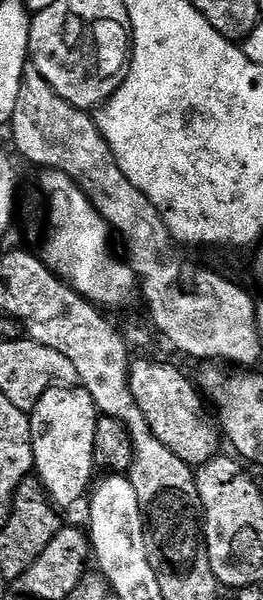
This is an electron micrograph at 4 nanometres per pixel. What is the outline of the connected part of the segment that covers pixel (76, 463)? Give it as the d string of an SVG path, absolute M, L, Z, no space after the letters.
M56 386L43 393L29 418L36 475L46 488L51 503L55 508L63 509L62 507L76 506L82 498L83 502L95 482L94 446L100 418L98 406L81 386Z

